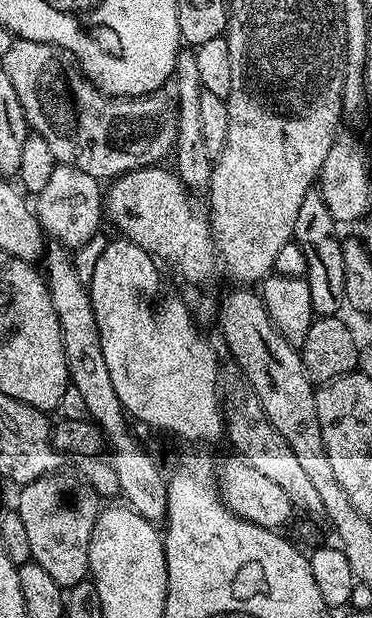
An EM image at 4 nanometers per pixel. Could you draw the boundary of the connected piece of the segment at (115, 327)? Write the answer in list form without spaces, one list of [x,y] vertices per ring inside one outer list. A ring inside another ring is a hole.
[[[114,238],[114,241],[103,250],[98,256],[98,261],[94,264],[90,276],[88,272],[88,287],[90,290],[90,301],[92,310],[96,314],[96,326],[100,334],[100,346],[104,350],[104,362],[108,362],[108,370],[112,374],[112,386],[116,386],[116,398],[126,407],[127,413],[135,421],[147,424],[150,428],[155,428],[158,432],[167,432],[170,436],[175,436],[178,440],[183,440],[186,444],[214,444],[224,436],[224,413],[220,399],[220,360],[214,357],[214,348],[198,333],[198,328],[194,325],[194,320],[190,317],[190,312],[186,309],[186,304],[176,297],[170,296],[158,308],[158,313],[154,316],[154,299],[158,296],[158,287],[162,280],[158,277],[159,265],[155,257],[149,256],[140,246],[136,246],[130,240]]]

